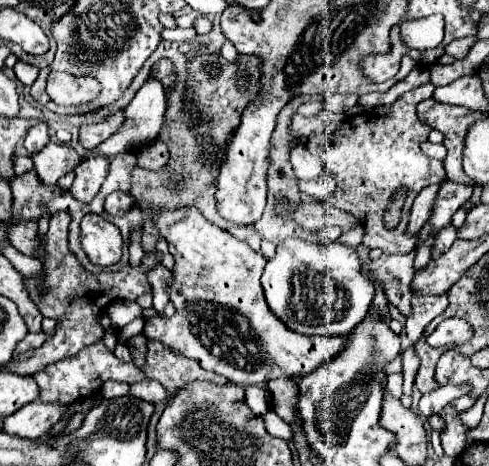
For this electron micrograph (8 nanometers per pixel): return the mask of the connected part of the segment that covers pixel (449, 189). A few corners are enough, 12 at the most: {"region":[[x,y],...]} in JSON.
{"region":[[445,180],[433,212],[417,234],[419,246],[441,232],[459,206],[471,198],[467,184]]}

